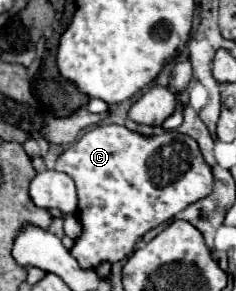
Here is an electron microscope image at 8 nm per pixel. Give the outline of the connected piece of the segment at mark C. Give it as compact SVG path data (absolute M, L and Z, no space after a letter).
M97 125L87 131L79 141L75 141L65 153L59 155L55 161L55 171L67 173L77 185L77 213L83 221L85 233L75 241L71 255L83 269L95 269L103 261L115 263L125 259L129 253L133 253L137 239L141 239L149 229L173 219L179 211L199 201L201 197L207 197L213 187L211 167L205 163L195 139L177 131L145 137L121 125Z

